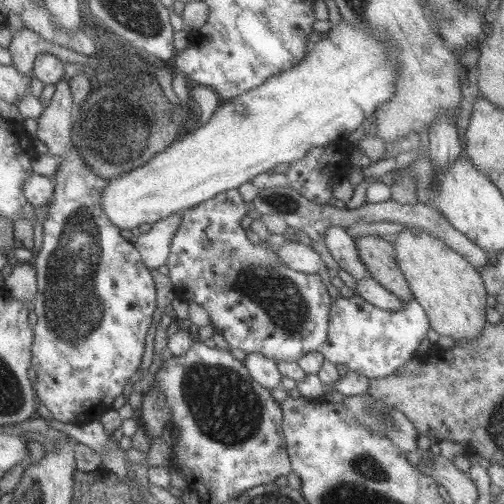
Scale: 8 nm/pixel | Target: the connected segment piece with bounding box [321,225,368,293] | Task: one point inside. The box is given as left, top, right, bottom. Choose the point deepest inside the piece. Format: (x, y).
(340, 245)

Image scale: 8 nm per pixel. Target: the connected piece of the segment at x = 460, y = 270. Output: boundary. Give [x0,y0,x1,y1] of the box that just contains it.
[393,227,487,342]

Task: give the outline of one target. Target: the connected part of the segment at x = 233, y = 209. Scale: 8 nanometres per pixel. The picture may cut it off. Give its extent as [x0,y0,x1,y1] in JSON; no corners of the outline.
[166,189,331,362]

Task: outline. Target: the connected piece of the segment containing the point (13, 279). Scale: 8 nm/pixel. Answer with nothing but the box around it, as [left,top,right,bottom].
[4,262,38,302]

